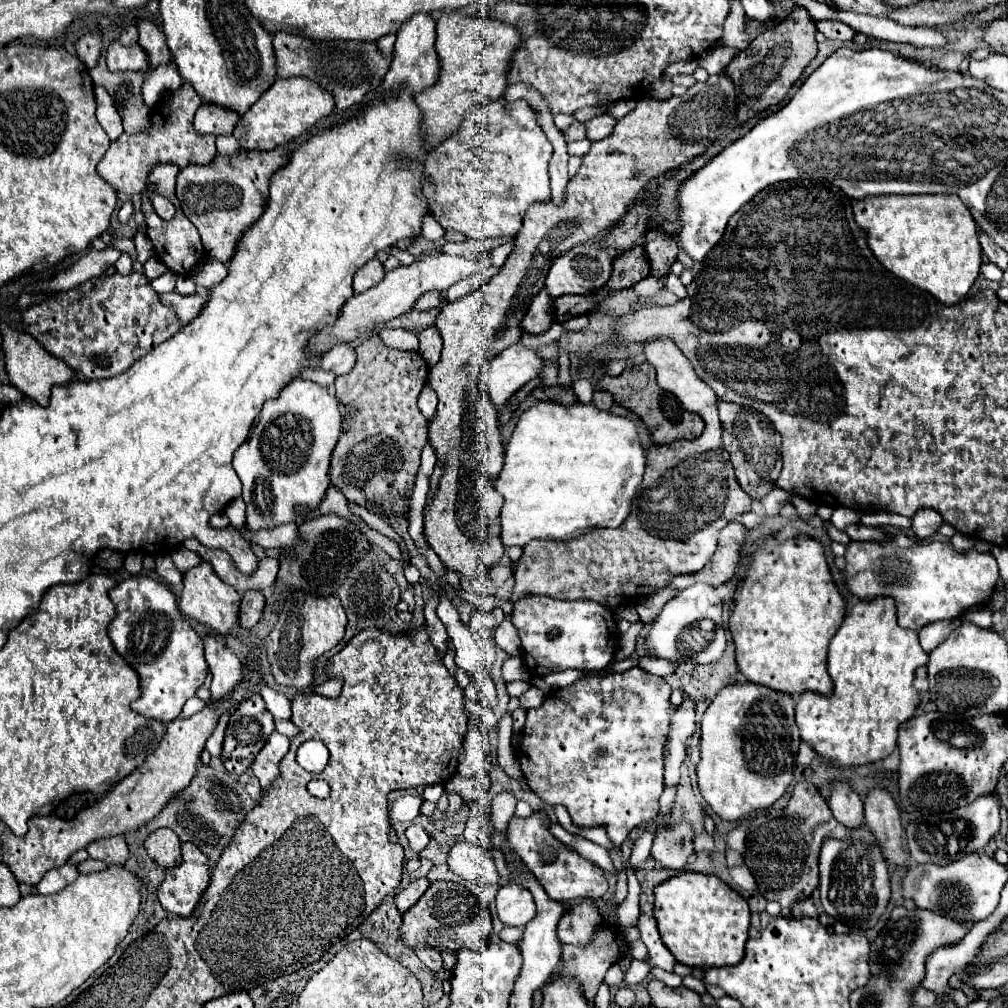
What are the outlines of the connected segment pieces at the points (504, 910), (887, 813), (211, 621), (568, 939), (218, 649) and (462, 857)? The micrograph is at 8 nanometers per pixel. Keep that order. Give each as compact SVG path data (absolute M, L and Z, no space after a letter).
M514 881L500 887L495 903L498 918L506 926L524 926L536 916L531 892Z
M874 788L864 800L864 814L866 826L878 840L884 860L896 868L904 868L906 866L906 854L902 844L904 830L900 824L898 806L892 800L892 796L886 790Z
M202 560L198 566L184 572L182 580L182 592L180 592L180 610L198 620L200 624L208 626L210 630L226 636L232 626L238 622L238 606L240 606L240 594L226 582L222 582L216 572L212 570L212 564Z
M572 900L568 904L570 906L558 924L558 938L564 944L586 946L592 940L594 928L602 922L598 904L594 900Z
M202 634L208 670L212 672L212 700L222 700L242 680L242 662L214 634Z
M456 842L448 852L448 866L452 872L456 872L468 882L498 882L498 872L494 866L490 844L476 846L470 842Z

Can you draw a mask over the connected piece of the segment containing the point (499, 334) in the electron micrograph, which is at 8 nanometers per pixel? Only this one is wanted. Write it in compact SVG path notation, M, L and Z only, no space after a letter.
M724 74L710 76L704 84L694 84L684 92L684 96L672 96L668 100L656 100L654 96L646 96L636 102L636 108L620 118L614 126L614 132L606 136L606 140L592 142L588 154L582 158L582 166L576 176L570 178L566 186L566 200L560 206L550 202L546 204L532 204L522 220L522 228L514 238L514 248L506 258L502 270L482 288L470 292L468 296L448 302L438 318L436 328L442 334L444 348L442 356L436 366L430 368L428 384L438 394L438 412L436 418L428 424L428 440L436 448L438 460L444 462L444 476L440 478L438 492L432 504L426 508L424 514L424 534L430 548L438 554L444 566L456 572L460 578L476 580L486 578L490 570L500 562L504 556L504 546L500 542L500 508L502 496L494 490L494 478L502 468L502 438L500 438L500 424L498 424L498 410L486 398L486 392L480 384L480 370L488 366L488 360L502 352L504 348L518 344L522 330L520 322L534 300L534 296L544 288L544 280L548 276L550 264L558 258L558 254L568 252L576 244L584 244L602 236L610 226L614 226L628 210L628 204L638 200L642 188L646 188L654 178L682 168L692 158L704 154L710 144L714 142L736 142L742 138L750 126L736 124L736 100L738 92L732 80Z

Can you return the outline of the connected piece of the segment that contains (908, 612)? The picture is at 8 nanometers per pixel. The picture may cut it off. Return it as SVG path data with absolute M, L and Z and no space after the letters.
M904 532L894 534L882 542L850 542L844 554L844 584L846 588L864 602L880 598L892 598L896 602L898 624L902 628L920 630L930 622L954 620L960 618L966 610L974 606L984 606L990 602L996 580L998 580L998 564L992 554L978 552L970 548L966 552L958 552L950 542L920 542Z

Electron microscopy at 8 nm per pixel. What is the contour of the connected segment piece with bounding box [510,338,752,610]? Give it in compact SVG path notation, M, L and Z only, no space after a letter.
M660 338L660 340L652 340L652 342L646 342L644 344L644 352L646 352L646 358L648 362L656 368L656 382L662 390L666 392L672 392L678 396L678 400L682 402L682 406L688 410L688 412L694 412L694 414L700 414L706 428L702 432L702 436L694 442L686 442L686 444L672 444L672 448L668 446L668 450L664 450L664 446L656 446L656 448L650 448L646 454L646 470L644 470L644 478L642 478L642 486L638 488L638 496L634 498L634 504L630 506L630 516L622 522L622 526L618 528L602 528L602 530L592 530L588 532L586 536L580 536L580 538L574 538L574 540L568 540L568 542L548 542L548 540L532 540L530 544L524 546L524 554L522 558L518 560L516 564L516 570L514 570L514 578L516 578L516 584L514 584L514 590L512 590L512 596L510 596L510 602L516 602L518 598L526 596L526 594L542 594L542 596L550 596L550 598L556 598L556 600L580 600L580 598L588 598L588 600L594 600L598 604L606 604L606 606L612 606L614 610L614 600L618 602L632 602L636 598L642 598L642 596L652 596L656 592L660 592L662 588L666 588L670 584L670 578L678 576L678 574L694 574L698 570L702 570L706 566L706 562L712 558L712 554L716 552L716 544L718 544L718 532L728 524L732 522L736 516L744 514L744 512L750 512L750 502L752 498L738 486L736 482L736 476L734 476L734 470L732 470L732 464L730 464L730 456L728 452L724 450L722 446L722 424L720 424L720 418L718 418L718 396L714 394L714 390L702 382L698 378L698 374L694 372L692 364L688 362L688 358L676 348L676 344L672 340L666 340L666 338Z

